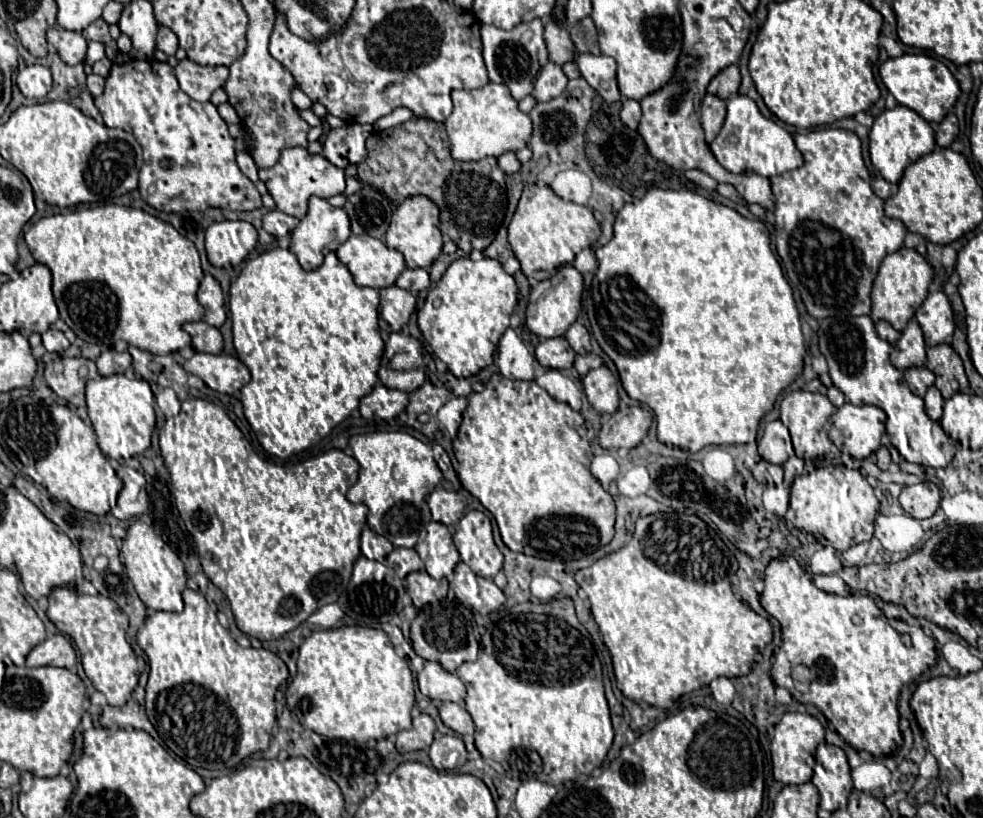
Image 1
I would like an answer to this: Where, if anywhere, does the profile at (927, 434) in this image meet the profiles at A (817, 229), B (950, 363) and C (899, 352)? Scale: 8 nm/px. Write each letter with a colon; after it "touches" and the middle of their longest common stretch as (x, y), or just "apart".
A: touches (843, 316)
B: apart
C: touches (891, 362)

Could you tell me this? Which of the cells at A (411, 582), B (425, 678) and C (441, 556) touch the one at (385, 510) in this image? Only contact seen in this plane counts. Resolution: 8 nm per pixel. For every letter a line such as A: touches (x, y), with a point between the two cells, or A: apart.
A: apart
B: apart
C: touches (419, 533)

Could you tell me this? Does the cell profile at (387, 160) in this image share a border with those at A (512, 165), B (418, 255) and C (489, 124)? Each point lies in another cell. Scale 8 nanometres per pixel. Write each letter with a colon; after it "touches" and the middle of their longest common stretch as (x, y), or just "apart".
A: touches (500, 167)
B: touches (432, 202)
C: touches (458, 159)

